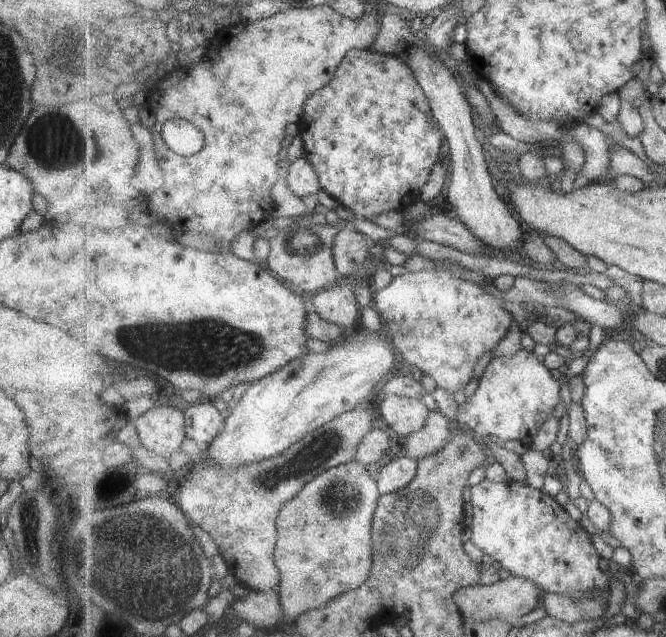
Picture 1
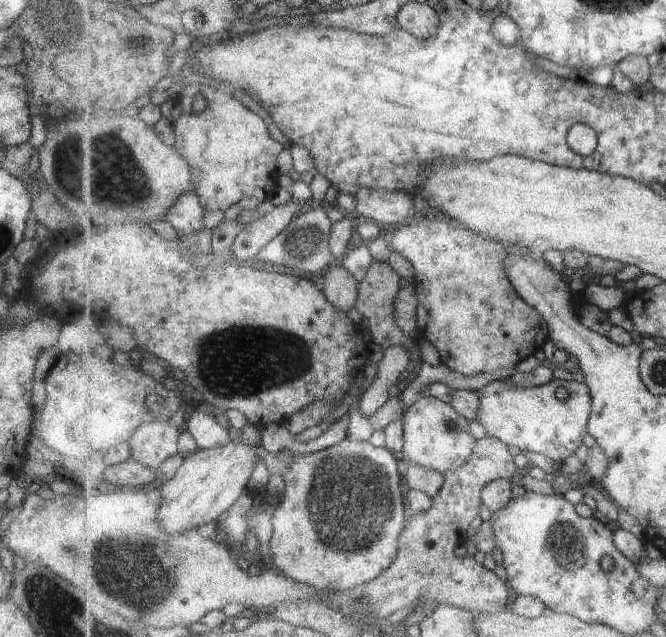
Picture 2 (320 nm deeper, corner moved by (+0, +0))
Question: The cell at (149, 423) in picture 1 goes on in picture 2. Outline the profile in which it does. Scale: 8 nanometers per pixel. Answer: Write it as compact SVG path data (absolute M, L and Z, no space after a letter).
M167 421L143 424L133 436L133 460L148 468L161 468L166 458L169 459L171 454L175 456L180 452L181 430Z

